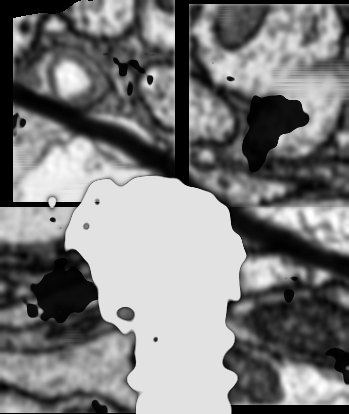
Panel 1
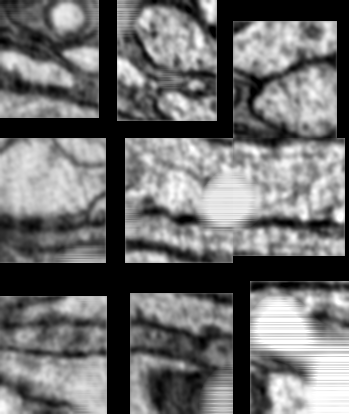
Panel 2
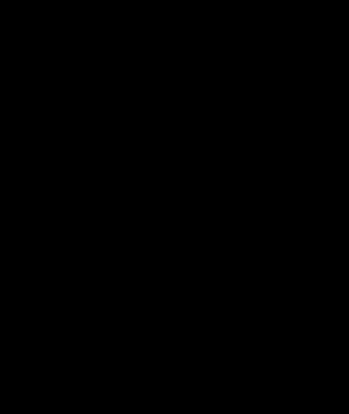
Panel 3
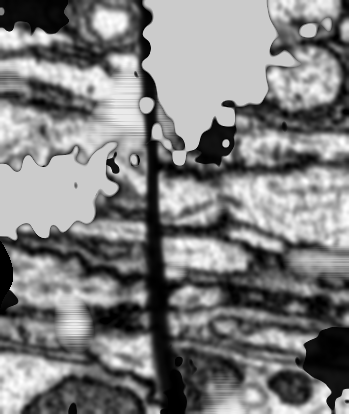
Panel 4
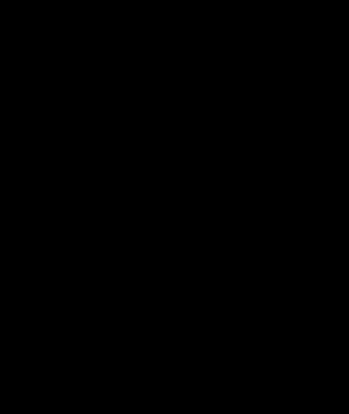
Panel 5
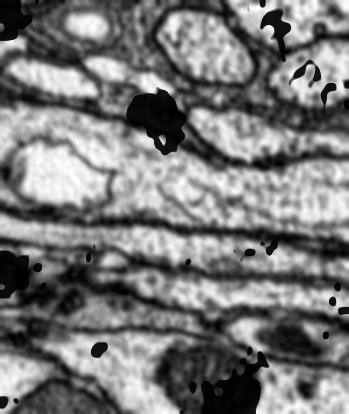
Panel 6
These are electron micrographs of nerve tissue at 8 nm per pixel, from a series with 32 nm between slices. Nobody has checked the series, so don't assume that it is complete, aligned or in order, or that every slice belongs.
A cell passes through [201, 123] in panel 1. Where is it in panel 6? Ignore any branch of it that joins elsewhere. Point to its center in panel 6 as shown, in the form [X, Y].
[197, 42]

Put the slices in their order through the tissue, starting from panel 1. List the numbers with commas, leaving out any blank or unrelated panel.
1, 2, 6, 4

